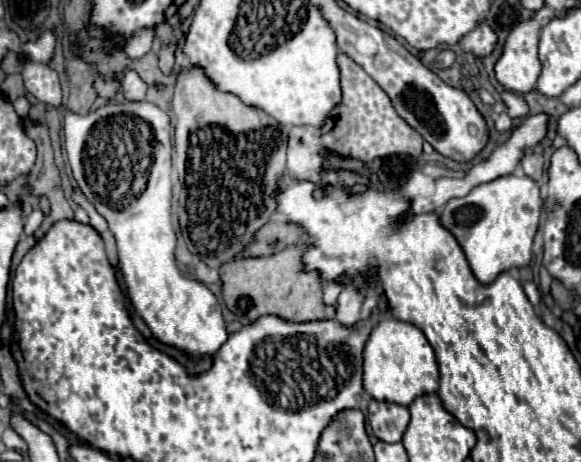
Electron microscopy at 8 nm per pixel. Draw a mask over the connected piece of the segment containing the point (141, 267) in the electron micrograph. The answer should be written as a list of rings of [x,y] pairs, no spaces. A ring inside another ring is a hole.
[[[146,100],[108,102],[84,116],[66,112],[64,140],[74,180],[88,202],[106,218],[116,238],[120,270],[136,312],[160,342],[176,346],[192,356],[214,356],[228,338],[220,302],[206,284],[182,276],[174,260],[176,234],[170,220],[172,148],[168,114]],[[138,148],[150,156],[148,166],[142,170],[138,168]],[[142,180],[146,186],[138,192]]]

